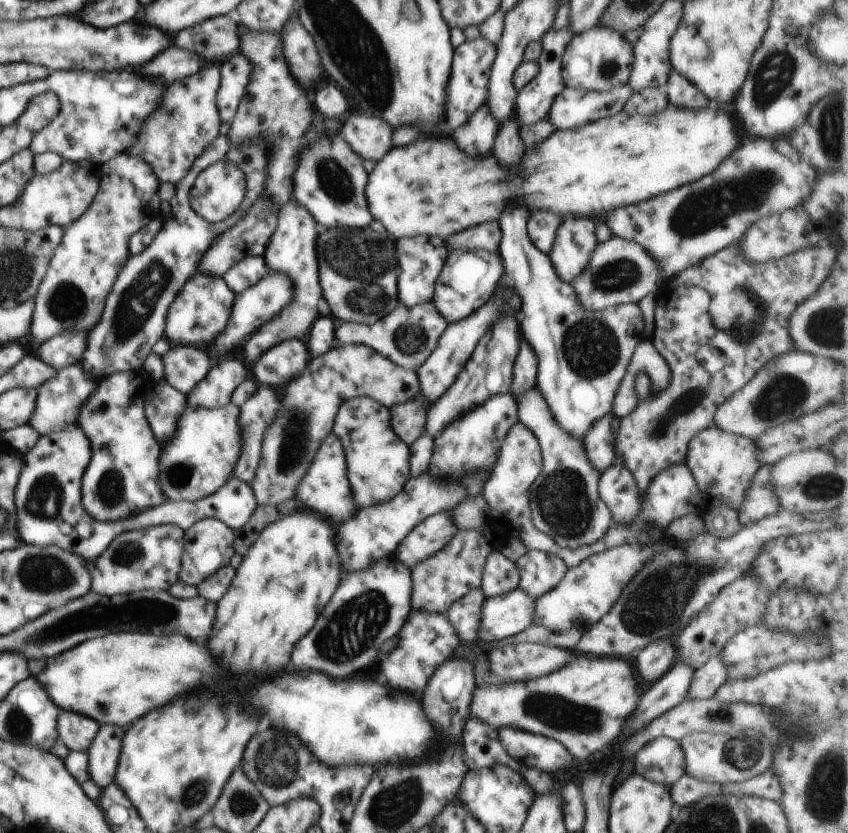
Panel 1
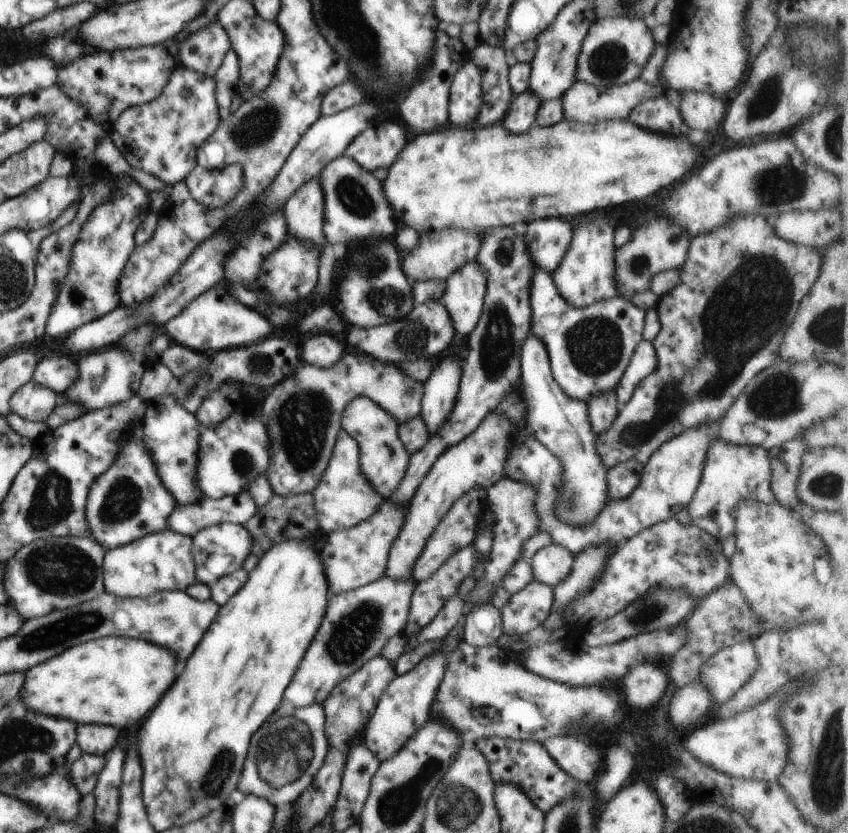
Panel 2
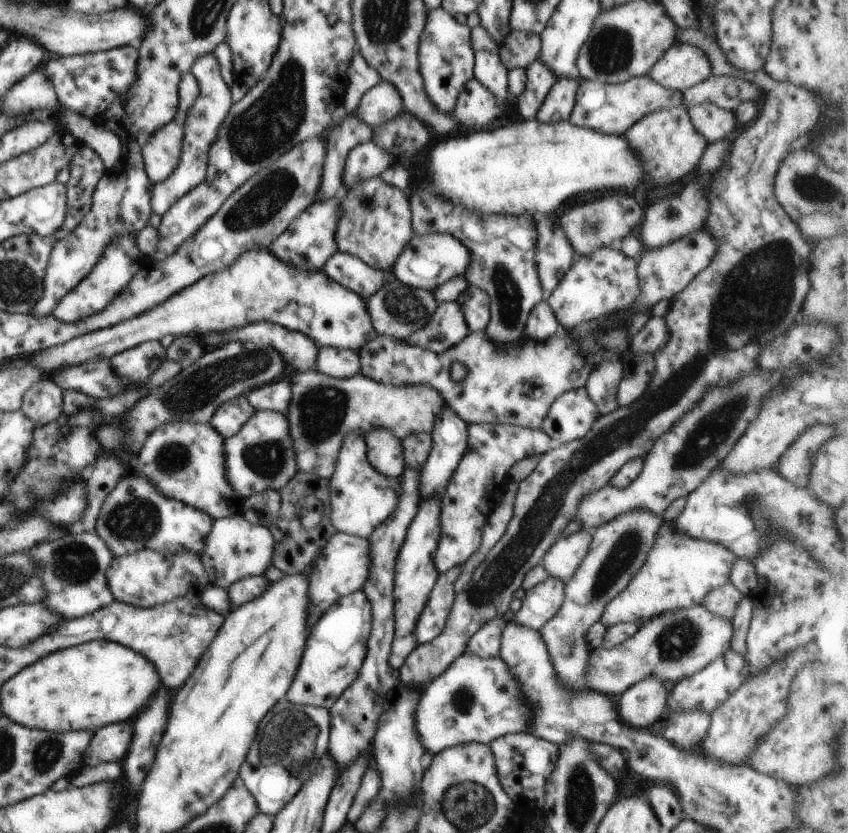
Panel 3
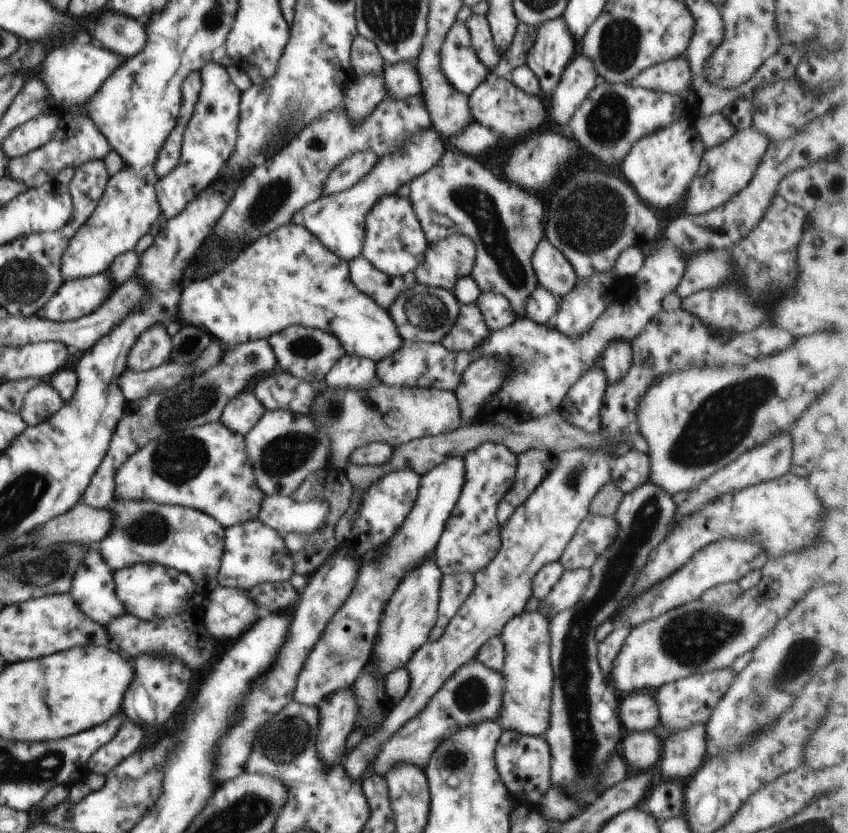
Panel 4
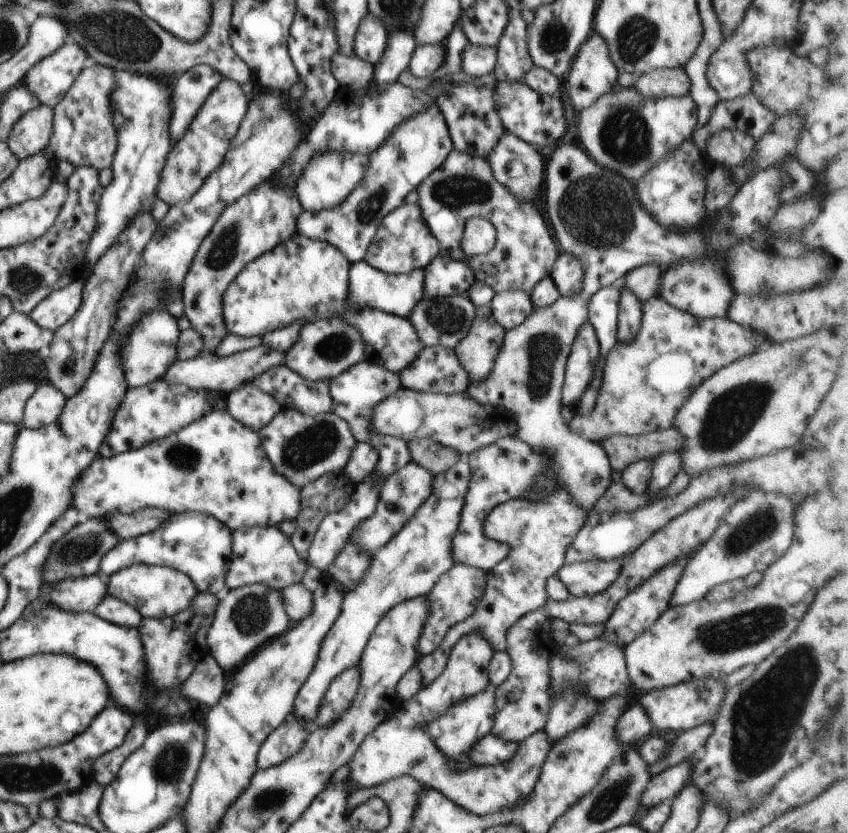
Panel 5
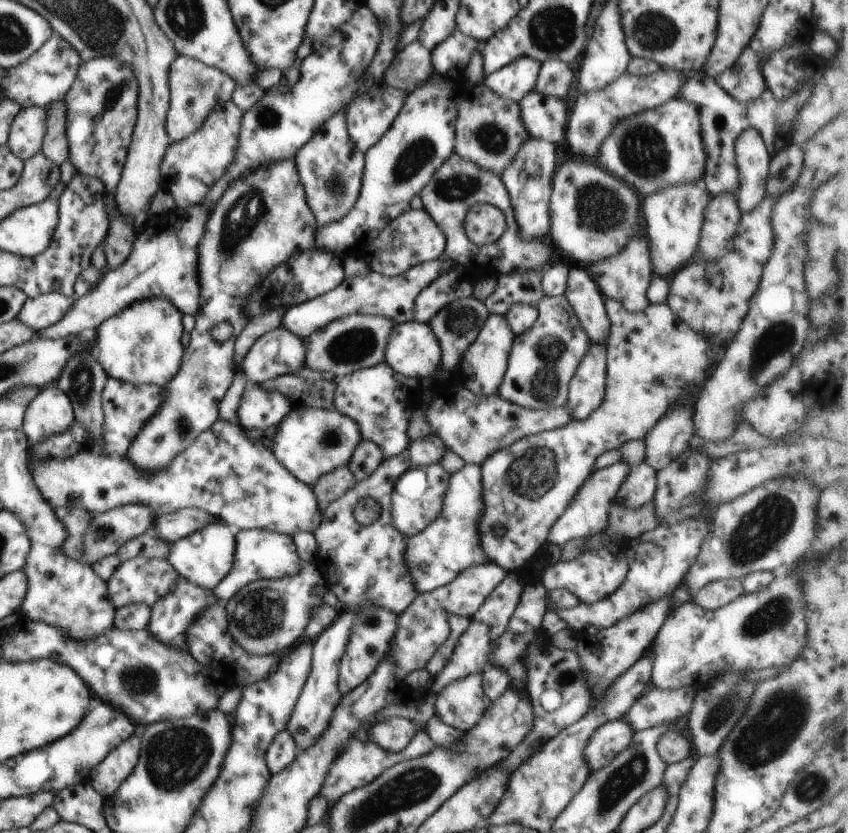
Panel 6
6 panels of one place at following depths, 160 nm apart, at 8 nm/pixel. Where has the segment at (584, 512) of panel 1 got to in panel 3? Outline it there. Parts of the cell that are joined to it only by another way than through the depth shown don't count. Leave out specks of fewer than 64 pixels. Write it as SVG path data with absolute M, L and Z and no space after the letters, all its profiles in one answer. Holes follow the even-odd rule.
M543 298L530 311L524 337L530 337L535 341L542 342L556 334L556 331L560 328L558 319L550 308L548 300ZM584 386L561 394L552 404L541 428L555 445L563 445L582 440L599 417L599 410Z

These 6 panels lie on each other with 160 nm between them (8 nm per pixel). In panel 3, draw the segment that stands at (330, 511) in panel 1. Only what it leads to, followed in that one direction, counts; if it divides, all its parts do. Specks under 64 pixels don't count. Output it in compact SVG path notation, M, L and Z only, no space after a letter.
M350 435L343 440L334 474L330 478L331 521L338 533L368 538L394 510L403 491L400 477L381 475L366 457L364 438Z

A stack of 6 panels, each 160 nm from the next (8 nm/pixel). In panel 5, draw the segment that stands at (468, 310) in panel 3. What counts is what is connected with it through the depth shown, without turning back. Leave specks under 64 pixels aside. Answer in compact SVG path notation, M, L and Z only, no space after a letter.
M512 289L497 292L489 307L505 331L520 326L534 310L528 293Z

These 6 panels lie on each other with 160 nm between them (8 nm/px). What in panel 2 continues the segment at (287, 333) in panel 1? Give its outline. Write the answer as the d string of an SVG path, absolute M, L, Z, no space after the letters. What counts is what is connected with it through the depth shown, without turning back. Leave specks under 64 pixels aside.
M318 177L300 185L283 206L286 237L300 237L324 246L324 203L325 194Z

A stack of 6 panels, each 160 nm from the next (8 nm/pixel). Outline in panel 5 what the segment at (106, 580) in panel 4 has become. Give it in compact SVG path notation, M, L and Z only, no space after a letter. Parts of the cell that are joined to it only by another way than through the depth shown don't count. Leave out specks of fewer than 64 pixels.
M109 592L96 607L94 614L108 622L135 629L139 627L140 622L144 619L137 608L110 595Z

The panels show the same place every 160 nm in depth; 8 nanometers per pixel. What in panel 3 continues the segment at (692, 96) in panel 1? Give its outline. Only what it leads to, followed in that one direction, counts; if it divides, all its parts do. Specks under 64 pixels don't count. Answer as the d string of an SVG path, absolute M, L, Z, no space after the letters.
M699 104L688 110L694 128L708 140L716 142L726 138L734 128L736 120L732 111L720 108L715 104Z

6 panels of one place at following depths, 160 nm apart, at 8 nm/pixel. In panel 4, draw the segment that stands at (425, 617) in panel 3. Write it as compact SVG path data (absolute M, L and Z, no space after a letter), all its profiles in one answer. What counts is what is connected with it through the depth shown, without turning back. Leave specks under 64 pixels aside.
M454 573L441 576L437 621L430 633L430 641L437 641L444 634L448 623L470 596L474 583L472 573Z

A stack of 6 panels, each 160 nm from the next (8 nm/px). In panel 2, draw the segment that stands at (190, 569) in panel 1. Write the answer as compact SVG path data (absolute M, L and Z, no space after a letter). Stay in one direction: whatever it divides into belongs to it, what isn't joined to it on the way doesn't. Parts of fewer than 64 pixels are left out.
M218 523L208 525L194 536L191 546L195 562L195 575L200 583L213 587L223 576L228 576L242 569L244 560L252 554L255 540L245 525L234 523Z

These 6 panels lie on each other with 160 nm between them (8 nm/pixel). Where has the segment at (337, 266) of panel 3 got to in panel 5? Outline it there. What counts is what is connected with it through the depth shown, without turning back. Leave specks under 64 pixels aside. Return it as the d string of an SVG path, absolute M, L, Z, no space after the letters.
M365 260L351 263L348 287L348 300L350 303L362 309L378 309L382 312L393 314L408 319L415 306L423 299L423 282L425 269L416 269L408 274L393 275L382 272L370 266Z

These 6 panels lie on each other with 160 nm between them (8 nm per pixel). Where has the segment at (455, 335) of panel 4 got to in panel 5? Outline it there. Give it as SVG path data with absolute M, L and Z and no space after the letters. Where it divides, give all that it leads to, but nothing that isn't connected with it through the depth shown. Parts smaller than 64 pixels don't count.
M489 305L478 307L470 332L454 348L462 370L466 371L468 382L479 383L488 378L494 368L496 357L503 346L505 336L506 331L494 318Z

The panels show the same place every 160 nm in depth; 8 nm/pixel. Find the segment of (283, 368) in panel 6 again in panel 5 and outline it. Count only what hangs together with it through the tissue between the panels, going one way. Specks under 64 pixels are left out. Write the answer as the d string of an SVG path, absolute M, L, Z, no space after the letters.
M262 342L256 343L256 348L243 350L230 356L201 353L195 359L187 361L176 360L166 371L162 379L172 384L181 384L193 389L208 389L218 394L227 395L242 385L250 384L263 372L285 364L286 353L274 350Z

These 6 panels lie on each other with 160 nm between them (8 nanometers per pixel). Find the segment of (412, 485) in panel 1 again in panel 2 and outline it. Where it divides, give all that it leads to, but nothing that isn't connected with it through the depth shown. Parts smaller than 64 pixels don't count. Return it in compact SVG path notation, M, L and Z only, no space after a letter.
M385 500L384 508L380 506L376 516L371 516L370 520L360 522L355 527L328 534L324 548L320 552L320 558L324 564L330 594L354 590L354 588L360 588L360 586L370 584L384 576L390 546L392 546L394 538L398 536L402 520L404 520L404 508L406 507L399 503L394 506L394 503Z

